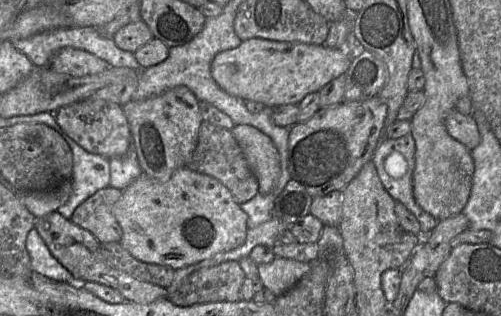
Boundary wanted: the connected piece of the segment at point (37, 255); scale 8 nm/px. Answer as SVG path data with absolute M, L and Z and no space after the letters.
M32 229L26 238L26 249L30 258L30 268L33 272L58 282L66 282L78 286L85 282L78 282L73 275L53 257L47 245Z

